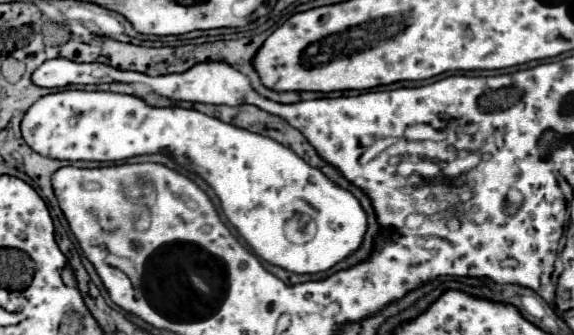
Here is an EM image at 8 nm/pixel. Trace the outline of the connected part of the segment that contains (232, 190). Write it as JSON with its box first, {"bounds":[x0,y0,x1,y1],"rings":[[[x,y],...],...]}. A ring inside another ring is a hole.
{"bounds":[21,89,367,273],"rings":[[[67,89],[41,97],[31,105],[21,121],[25,143],[43,157],[67,161],[121,161],[145,153],[167,151],[175,159],[185,159],[185,169],[201,175],[219,195],[223,213],[235,225],[239,236],[253,253],[267,263],[279,265],[293,273],[319,273],[333,267],[337,261],[353,253],[367,229],[367,215],[359,201],[345,189],[333,185],[319,169],[311,169],[301,157],[291,153],[285,145],[269,137],[239,129],[215,117],[183,107],[151,107],[141,97],[111,93],[111,91],[83,91]],[[301,213],[303,226],[315,222],[316,234],[306,244],[293,245],[283,235],[283,225],[293,215]]]}

